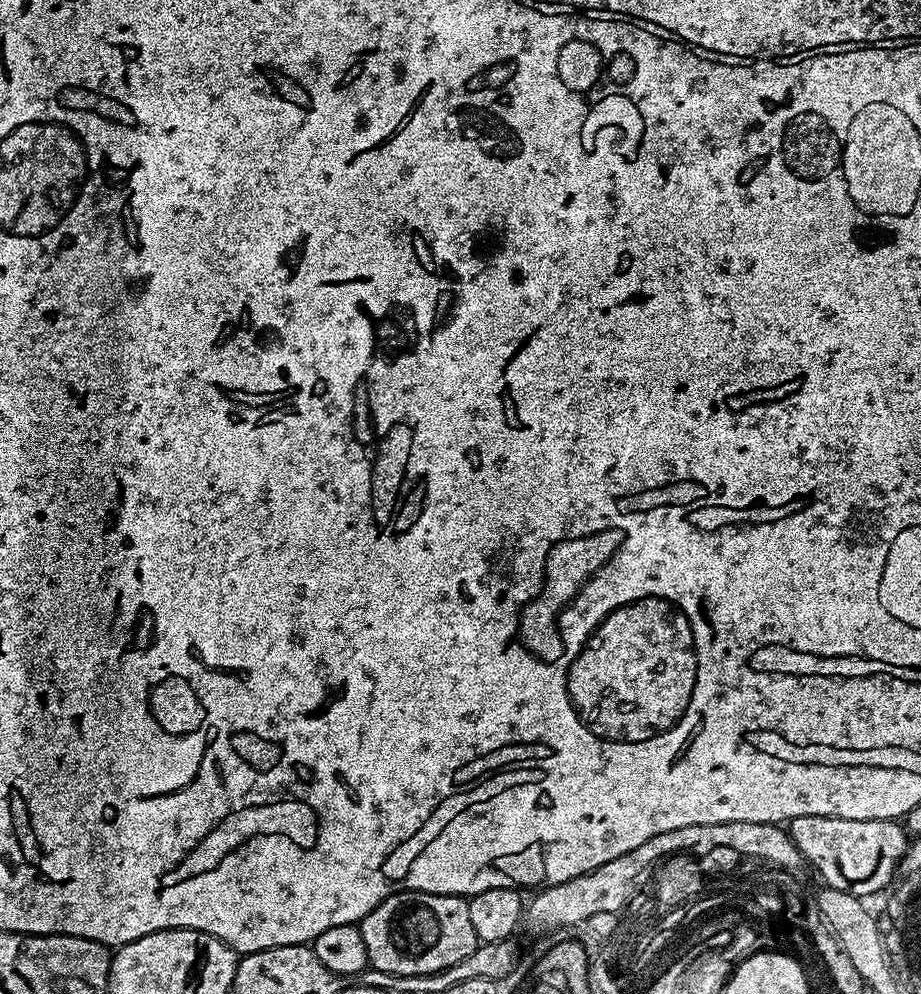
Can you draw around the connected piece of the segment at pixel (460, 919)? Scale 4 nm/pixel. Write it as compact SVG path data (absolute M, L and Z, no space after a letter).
M393 892L359 921L362 942L366 942L366 954L371 967L389 972L395 976L413 976L414 974L434 974L462 962L477 946L474 925L470 923L468 900L463 896L439 896L429 892Z

